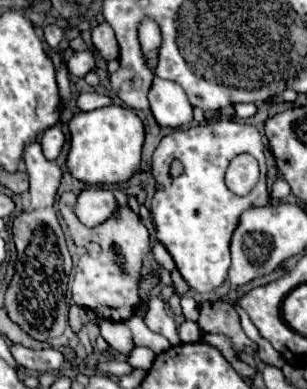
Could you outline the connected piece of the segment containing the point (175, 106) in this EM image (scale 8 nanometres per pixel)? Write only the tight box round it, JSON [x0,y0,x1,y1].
[148,79,192,127]

